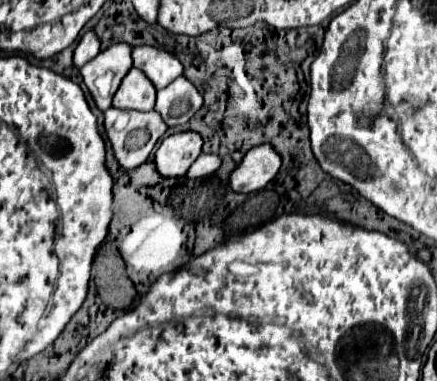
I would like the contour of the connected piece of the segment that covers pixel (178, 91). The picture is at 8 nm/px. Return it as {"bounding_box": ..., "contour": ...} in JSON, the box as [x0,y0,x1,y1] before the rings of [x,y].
{"bounding_box":[155,77,203,127],"contour":[[[177,77],[165,89],[157,91],[155,111],[169,127],[175,127],[187,123],[201,109],[201,105],[203,97],[195,85],[185,77]]]}

